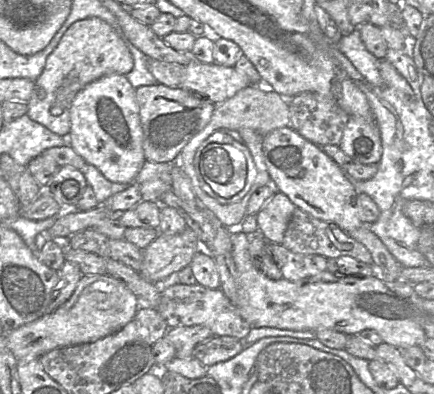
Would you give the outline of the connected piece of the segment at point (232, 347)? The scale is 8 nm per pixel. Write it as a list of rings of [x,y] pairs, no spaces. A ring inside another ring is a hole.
[[[212,336],[194,348],[193,356],[208,367],[236,356],[244,347],[243,341],[235,337]]]

